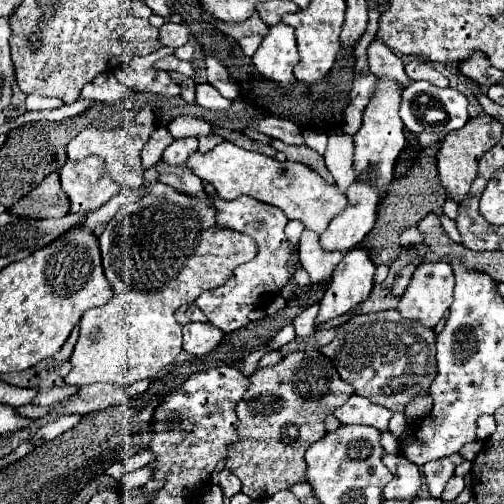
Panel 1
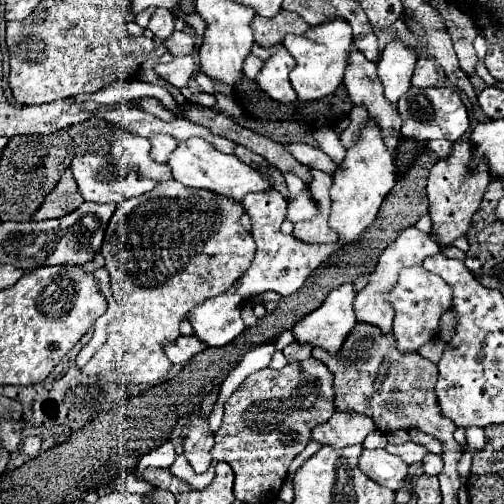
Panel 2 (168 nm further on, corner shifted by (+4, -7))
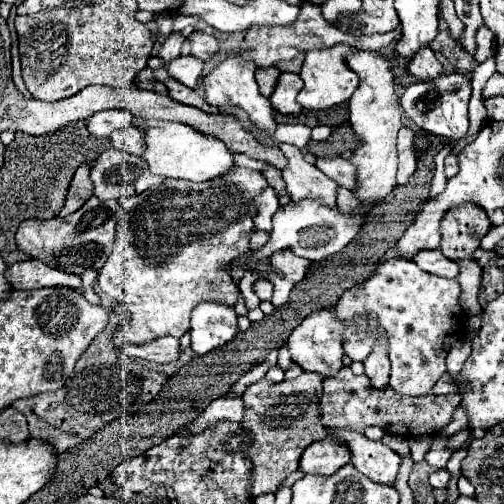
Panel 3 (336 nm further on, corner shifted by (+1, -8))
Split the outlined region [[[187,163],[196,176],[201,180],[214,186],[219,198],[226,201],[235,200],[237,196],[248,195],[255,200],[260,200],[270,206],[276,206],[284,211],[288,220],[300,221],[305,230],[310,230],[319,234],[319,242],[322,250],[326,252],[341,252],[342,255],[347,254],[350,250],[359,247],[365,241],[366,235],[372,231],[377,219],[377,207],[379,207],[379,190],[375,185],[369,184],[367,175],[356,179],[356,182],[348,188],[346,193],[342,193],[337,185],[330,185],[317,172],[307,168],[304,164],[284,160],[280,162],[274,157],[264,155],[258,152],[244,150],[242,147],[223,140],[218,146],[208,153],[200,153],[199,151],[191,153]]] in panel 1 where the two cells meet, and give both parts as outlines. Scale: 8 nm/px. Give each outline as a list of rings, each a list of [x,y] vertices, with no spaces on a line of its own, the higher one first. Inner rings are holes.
[[[223,140],[208,153],[200,153],[199,151],[191,153],[187,163],[191,172],[194,172],[201,180],[205,180],[205,182],[214,186],[219,198],[230,201],[235,200],[237,196],[251,196],[251,198],[255,198],[255,200],[260,200],[260,202],[280,208],[280,210],[284,211],[288,220],[300,221],[305,230],[310,230],[311,232],[315,232],[315,234],[322,235],[325,230],[328,229],[331,220],[349,205],[345,193],[342,193],[342,191],[337,188],[337,185],[328,184],[322,176],[318,175],[314,170],[311,170],[311,168],[307,168],[304,164],[287,159],[280,162],[280,160],[274,157],[244,150],[244,148],[238,147],[236,144],[232,144],[232,142],[227,142],[227,140]]]
[[[367,175],[356,179],[356,182],[348,188],[345,193],[349,201],[349,205],[338,216],[331,220],[328,229],[322,235],[319,235],[319,242],[322,250],[326,252],[341,252],[342,255],[347,254],[350,250],[359,247],[365,241],[366,235],[372,231],[377,219],[377,207],[379,207],[379,190],[375,185],[369,184]]]

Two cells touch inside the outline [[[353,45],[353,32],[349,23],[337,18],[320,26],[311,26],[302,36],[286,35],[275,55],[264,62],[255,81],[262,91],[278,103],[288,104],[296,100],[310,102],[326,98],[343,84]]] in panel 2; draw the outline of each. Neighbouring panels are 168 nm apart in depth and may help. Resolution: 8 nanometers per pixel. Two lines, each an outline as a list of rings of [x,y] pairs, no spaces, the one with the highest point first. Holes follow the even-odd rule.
[[[337,18],[330,19],[320,26],[311,26],[302,36],[286,35],[281,46],[285,47],[296,60],[289,78],[298,100],[317,101],[336,92],[339,85],[343,84],[353,45],[353,32],[349,23]]]
[[[279,46],[276,50],[275,55],[264,62],[255,81],[274,101],[292,103],[298,100],[298,97],[291,85],[289,73],[294,69],[296,60],[285,47]]]

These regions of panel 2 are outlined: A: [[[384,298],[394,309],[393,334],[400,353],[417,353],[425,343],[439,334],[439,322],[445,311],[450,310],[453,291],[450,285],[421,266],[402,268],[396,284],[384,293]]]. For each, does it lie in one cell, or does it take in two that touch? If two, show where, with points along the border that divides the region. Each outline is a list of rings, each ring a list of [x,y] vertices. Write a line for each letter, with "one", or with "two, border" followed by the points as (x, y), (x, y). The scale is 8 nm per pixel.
A: one

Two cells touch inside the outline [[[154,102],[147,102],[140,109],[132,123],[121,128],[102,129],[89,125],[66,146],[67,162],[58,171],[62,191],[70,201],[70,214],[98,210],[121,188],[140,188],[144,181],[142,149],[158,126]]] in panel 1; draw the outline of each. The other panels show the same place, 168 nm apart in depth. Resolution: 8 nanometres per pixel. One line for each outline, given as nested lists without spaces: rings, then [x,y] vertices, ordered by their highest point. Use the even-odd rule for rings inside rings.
[[[147,102],[140,109],[132,123],[121,128],[102,129],[89,125],[84,128],[76,137],[72,138],[66,146],[67,161],[79,162],[87,156],[96,156],[105,164],[105,170],[110,180],[116,182],[121,188],[140,188],[144,181],[142,165],[142,149],[150,139],[150,135],[158,126],[154,102]]]
[[[96,156],[79,162],[67,161],[58,171],[62,191],[70,201],[70,214],[98,210],[120,192],[121,186],[110,180],[105,164]]]

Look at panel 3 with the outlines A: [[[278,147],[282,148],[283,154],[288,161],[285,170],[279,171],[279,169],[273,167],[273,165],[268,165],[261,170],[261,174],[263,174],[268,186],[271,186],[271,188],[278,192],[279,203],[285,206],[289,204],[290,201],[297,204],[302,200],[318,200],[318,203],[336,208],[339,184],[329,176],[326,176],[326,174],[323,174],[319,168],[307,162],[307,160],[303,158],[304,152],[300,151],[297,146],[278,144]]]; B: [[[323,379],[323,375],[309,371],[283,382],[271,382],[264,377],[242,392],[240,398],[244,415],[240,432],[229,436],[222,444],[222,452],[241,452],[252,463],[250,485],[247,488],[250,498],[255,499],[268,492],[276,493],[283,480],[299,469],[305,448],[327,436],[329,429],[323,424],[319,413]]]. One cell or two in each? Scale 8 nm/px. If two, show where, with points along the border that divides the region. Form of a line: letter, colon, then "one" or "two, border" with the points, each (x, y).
A: two, border (282, 171), (281, 177), (290, 200)
B: one

